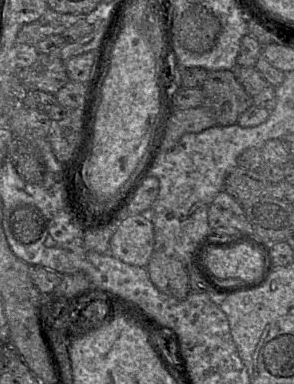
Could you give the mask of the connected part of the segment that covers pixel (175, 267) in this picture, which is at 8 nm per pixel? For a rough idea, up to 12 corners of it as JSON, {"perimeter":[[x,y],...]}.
{"perimeter":[[163,251],[146,266],[163,294],[189,294],[186,267]]}

